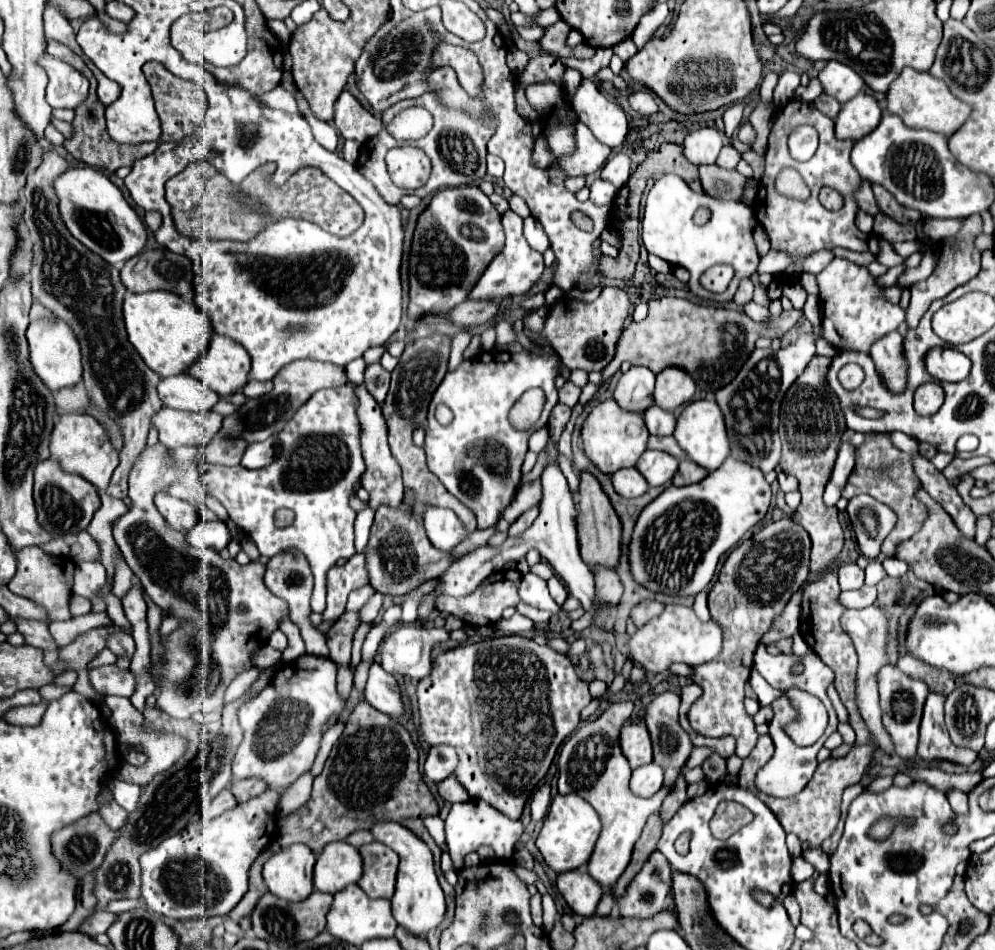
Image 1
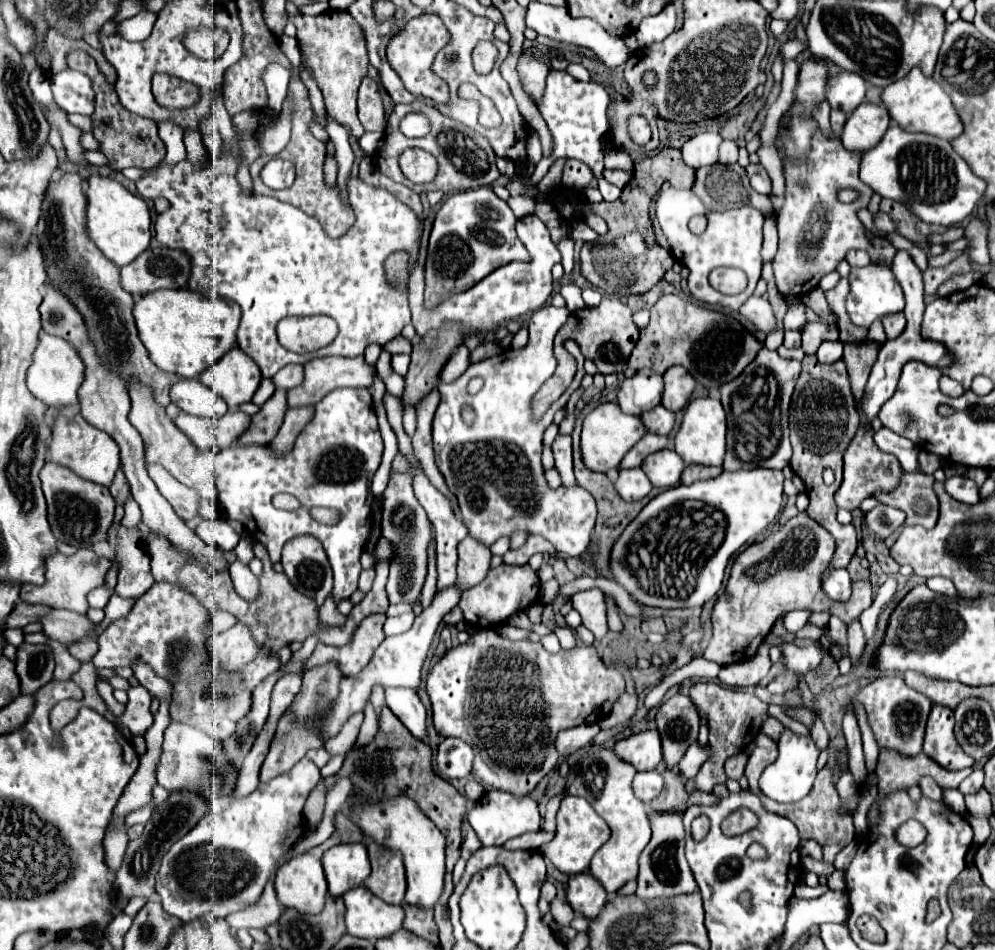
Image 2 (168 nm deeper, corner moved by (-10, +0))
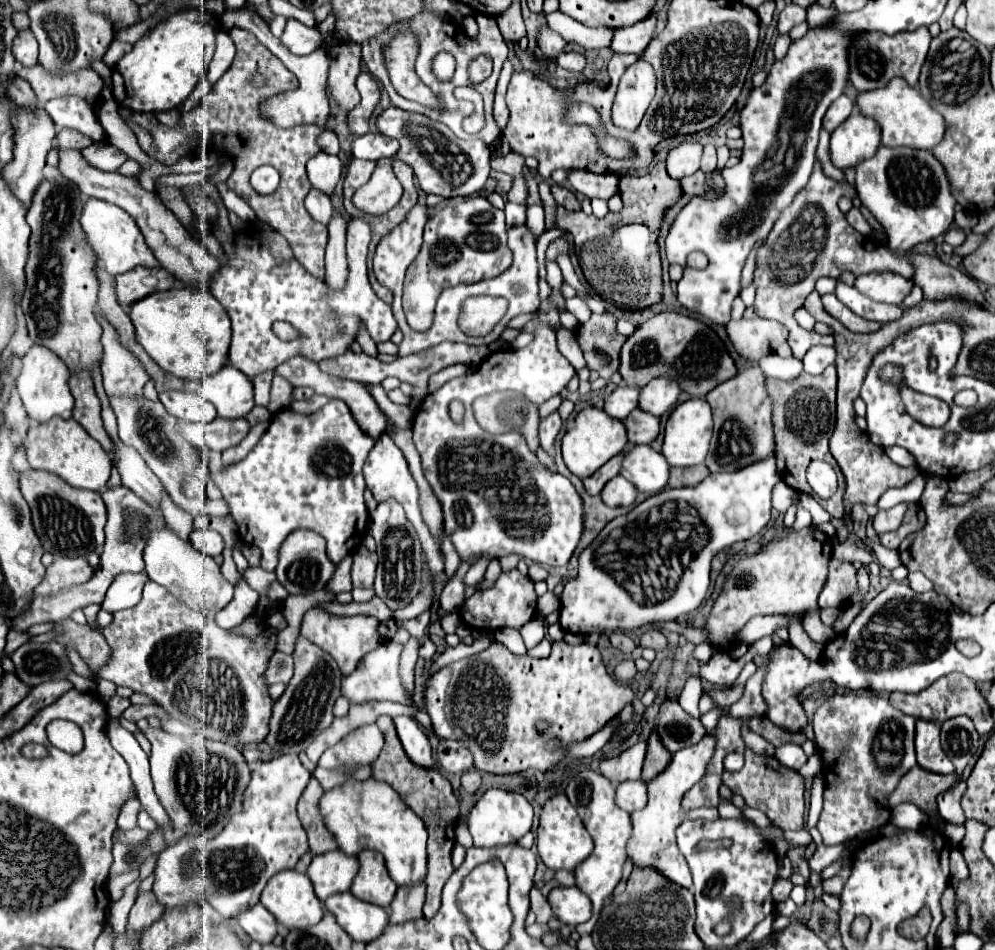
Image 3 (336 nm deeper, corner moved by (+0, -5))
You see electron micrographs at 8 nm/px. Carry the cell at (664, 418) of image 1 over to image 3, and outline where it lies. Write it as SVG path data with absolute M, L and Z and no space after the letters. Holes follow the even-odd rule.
M634 409L624 419L624 427L626 427L626 433L628 433L628 441L632 445L640 445L640 443L648 445L658 437L658 431L660 431L658 417L650 415L646 411L640 411L640 409Z

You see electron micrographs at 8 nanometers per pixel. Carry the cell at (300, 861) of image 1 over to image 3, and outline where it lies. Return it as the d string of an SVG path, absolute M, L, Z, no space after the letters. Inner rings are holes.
M282 871L274 875L262 891L260 903L286 929L312 927L324 915L308 875L298 871Z

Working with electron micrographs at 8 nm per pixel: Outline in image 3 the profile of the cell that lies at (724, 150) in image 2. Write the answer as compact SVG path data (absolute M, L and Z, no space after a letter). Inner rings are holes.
M706 145L706 147L704 147L700 169L702 169L704 173L716 171L716 147L714 147L714 145Z

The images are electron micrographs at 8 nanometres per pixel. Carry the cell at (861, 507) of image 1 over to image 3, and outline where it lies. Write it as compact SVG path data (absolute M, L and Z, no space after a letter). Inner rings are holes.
M898 503L888 511L878 511L874 517L874 529L876 533L886 533L886 531L894 531L900 527L902 517L906 513L906 503Z

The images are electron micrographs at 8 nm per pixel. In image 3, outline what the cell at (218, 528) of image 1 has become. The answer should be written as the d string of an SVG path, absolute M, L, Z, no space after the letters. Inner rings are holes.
M212 529L192 531L190 541L192 541L192 545L194 545L200 553L204 553L204 555L208 555L208 557L218 557L218 555L222 553L222 549L224 549L224 539L220 537L220 533L216 533L216 531L212 531Z

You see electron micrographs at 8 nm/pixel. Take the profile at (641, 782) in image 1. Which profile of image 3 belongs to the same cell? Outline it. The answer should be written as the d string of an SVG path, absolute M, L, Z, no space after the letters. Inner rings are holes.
M624 781L616 789L616 805L628 813L646 805L646 785L642 781Z

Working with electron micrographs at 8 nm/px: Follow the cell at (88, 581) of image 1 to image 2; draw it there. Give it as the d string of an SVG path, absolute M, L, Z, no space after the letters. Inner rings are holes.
M102 584L88 594L88 602L92 608L106 608L106 602L112 598L112 594L114 594L114 588L108 588L106 584Z

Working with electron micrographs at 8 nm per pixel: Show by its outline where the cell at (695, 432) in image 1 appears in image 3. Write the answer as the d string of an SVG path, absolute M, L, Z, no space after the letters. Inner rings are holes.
M688 399L670 413L664 429L664 445L662 445L662 455L672 467L692 467L700 465L706 459L708 453L708 443L713 435L713 418L710 413L710 405L704 399Z

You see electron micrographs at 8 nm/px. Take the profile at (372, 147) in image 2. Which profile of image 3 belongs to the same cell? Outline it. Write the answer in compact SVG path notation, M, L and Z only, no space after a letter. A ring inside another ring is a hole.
M366 133L362 137L352 139L352 157L356 159L384 159L394 157L398 153L398 141L382 135L382 133Z

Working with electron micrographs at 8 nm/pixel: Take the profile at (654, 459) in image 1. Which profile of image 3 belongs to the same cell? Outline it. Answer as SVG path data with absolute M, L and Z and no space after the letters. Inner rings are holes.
M632 445L624 453L620 475L638 491L654 495L666 487L668 471L670 465L662 453L654 451L650 445Z

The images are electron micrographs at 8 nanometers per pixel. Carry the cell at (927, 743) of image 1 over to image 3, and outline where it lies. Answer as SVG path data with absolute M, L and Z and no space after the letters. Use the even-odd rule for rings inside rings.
M916 721L918 765L932 773L952 773L954 765L940 747L940 727L930 721Z

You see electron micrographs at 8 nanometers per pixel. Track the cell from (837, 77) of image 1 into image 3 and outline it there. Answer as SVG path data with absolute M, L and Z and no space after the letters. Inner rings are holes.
M846 95L838 97L838 99L828 107L828 111L826 111L826 115L824 115L824 129L826 129L828 133L832 133L842 121L846 121L846 119L850 117L852 107L854 107L854 103L852 103Z

